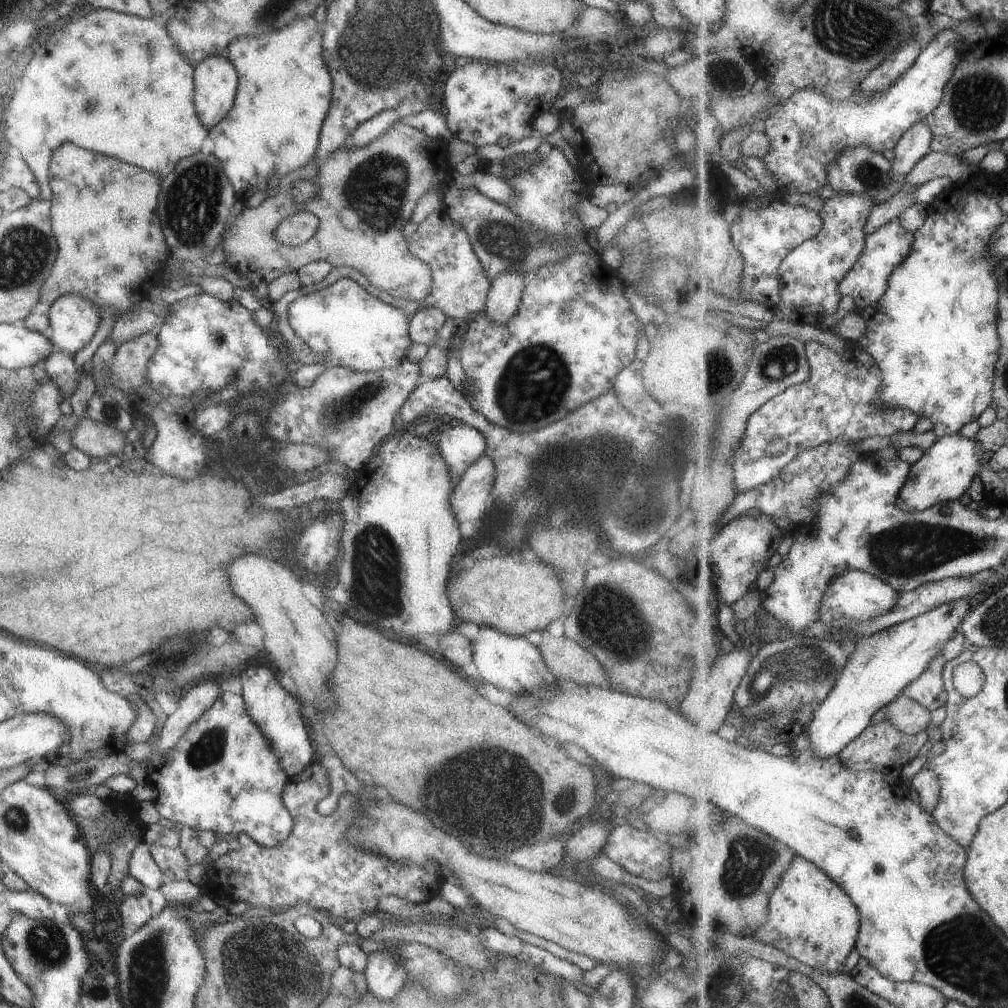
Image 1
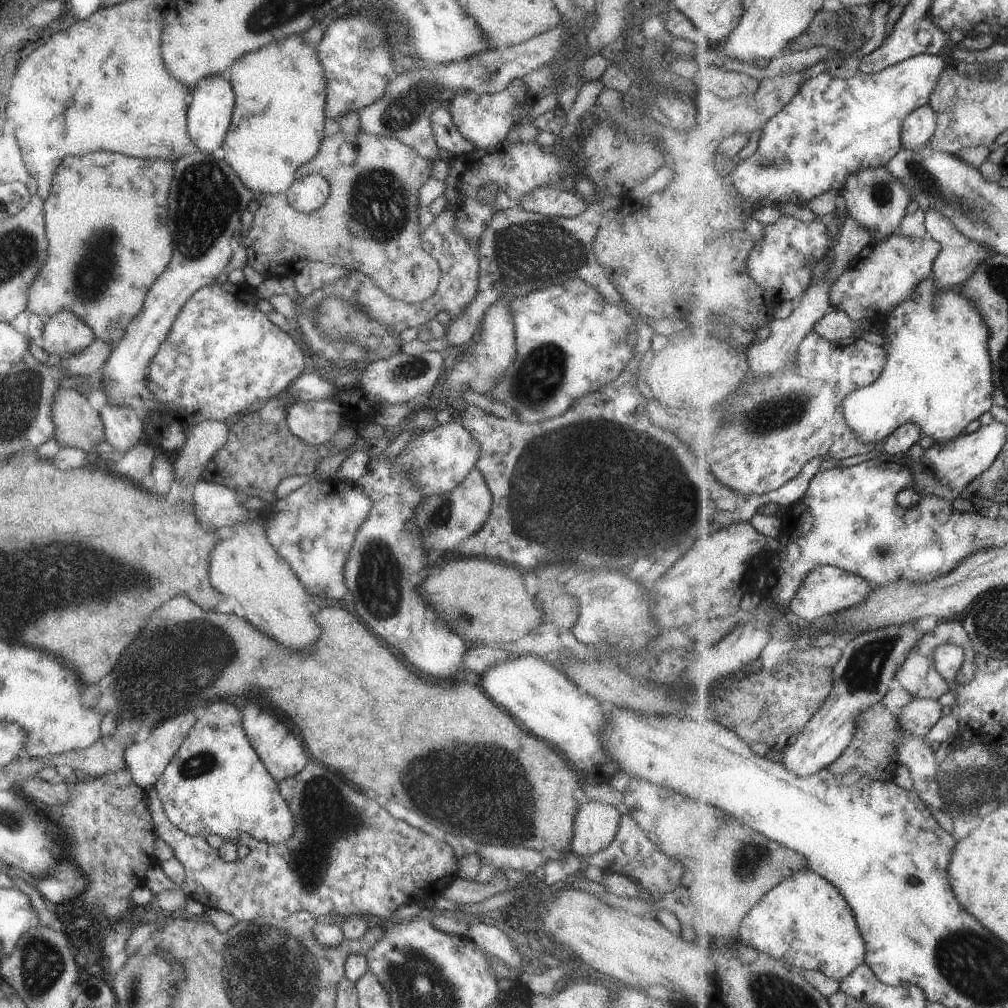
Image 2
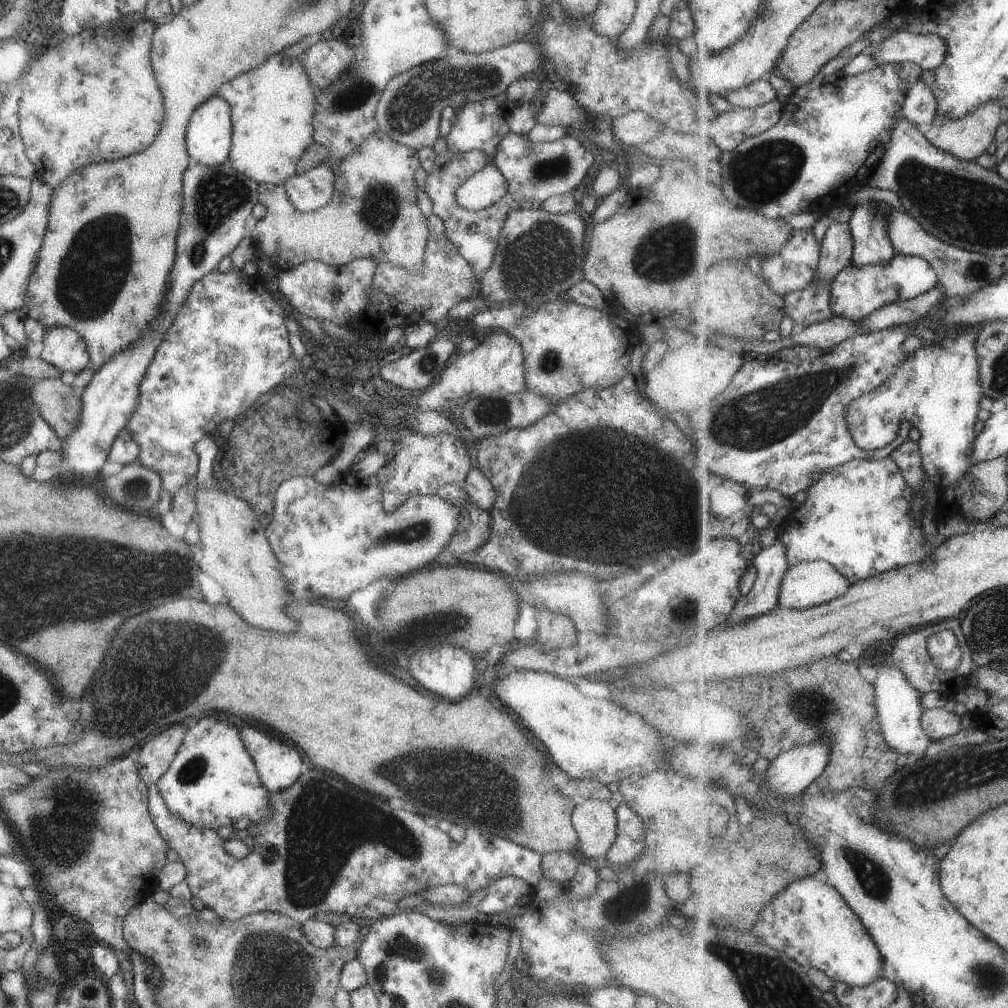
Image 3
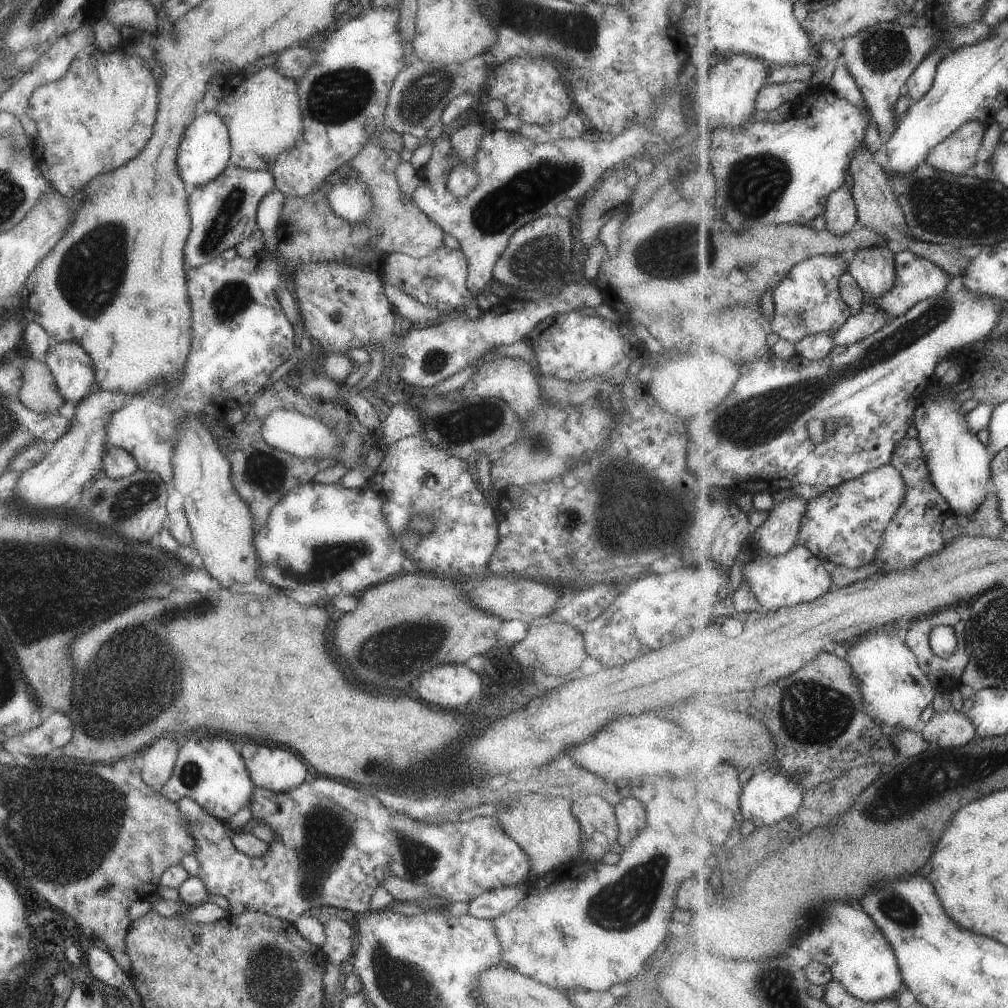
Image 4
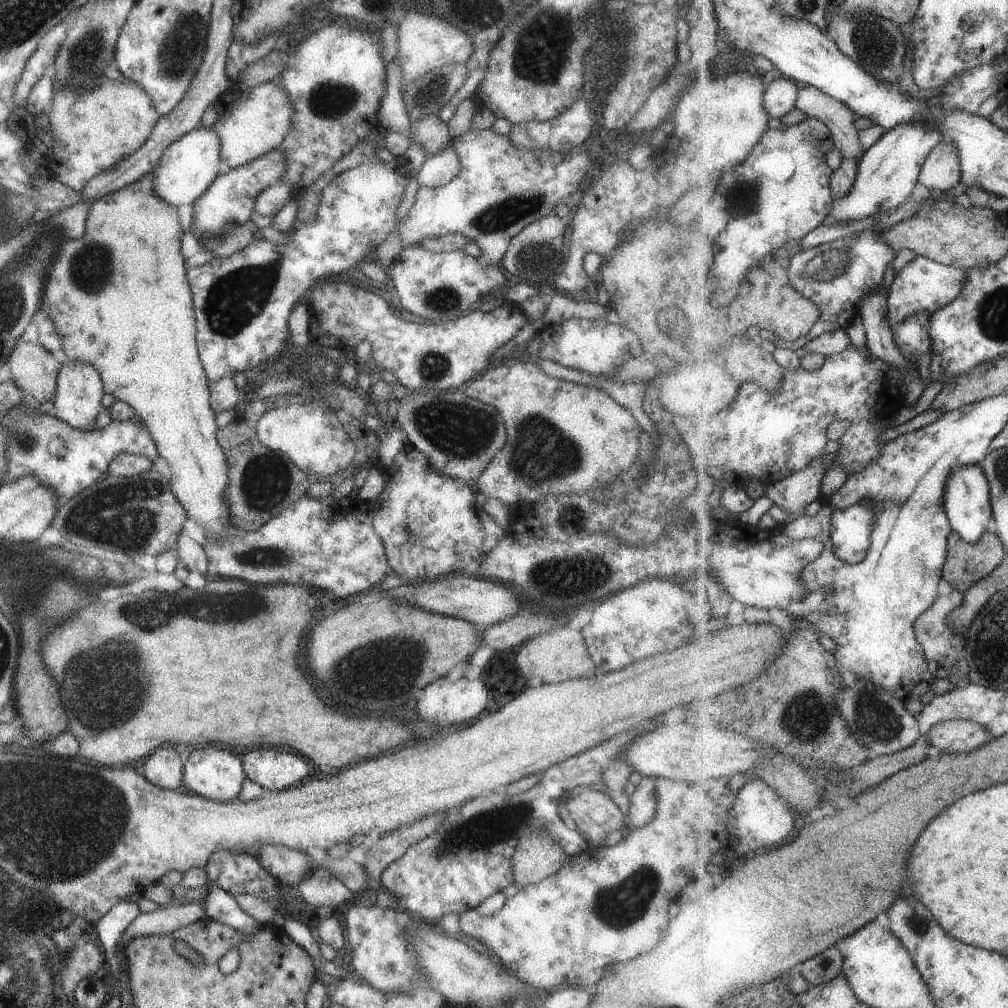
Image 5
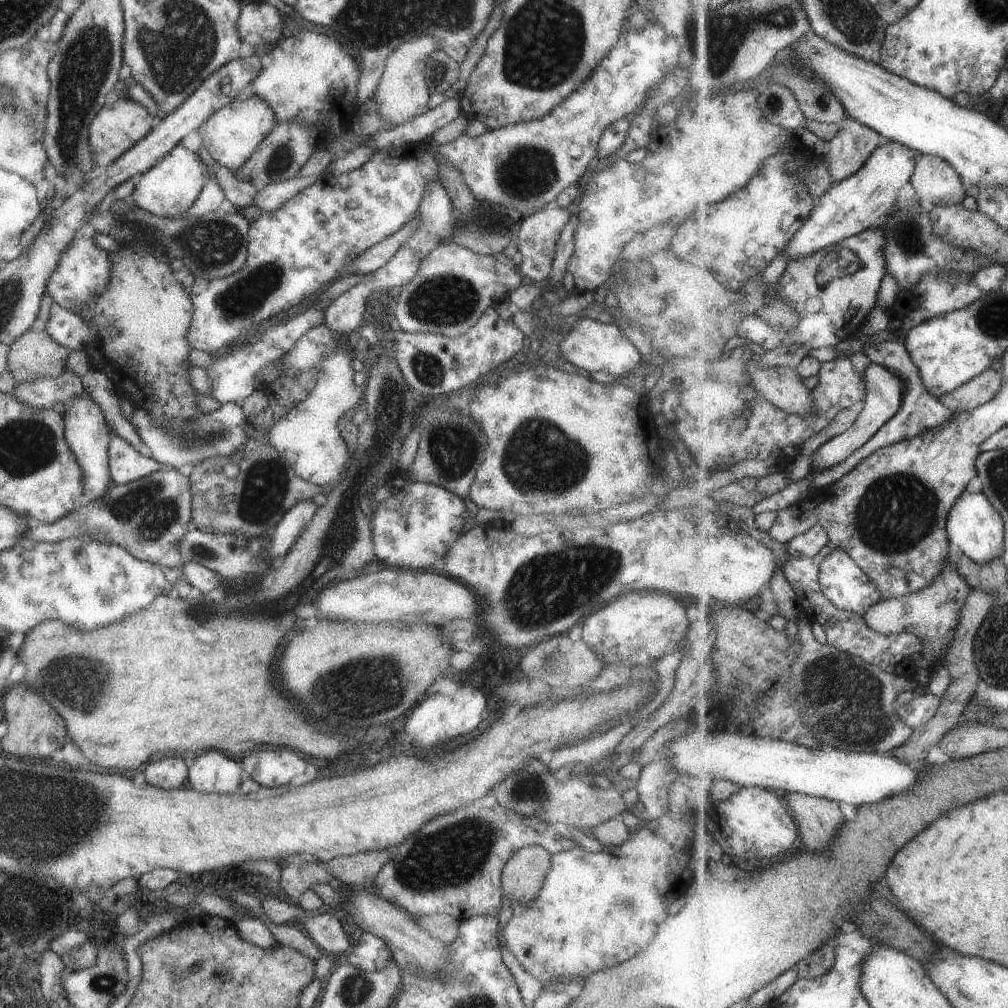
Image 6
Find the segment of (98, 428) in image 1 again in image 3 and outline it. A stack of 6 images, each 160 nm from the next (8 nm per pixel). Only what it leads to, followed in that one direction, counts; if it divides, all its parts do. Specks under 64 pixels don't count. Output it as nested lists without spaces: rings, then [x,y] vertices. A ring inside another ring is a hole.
[[[62,378],[36,379],[30,390],[41,418],[63,442],[79,422],[80,402]]]

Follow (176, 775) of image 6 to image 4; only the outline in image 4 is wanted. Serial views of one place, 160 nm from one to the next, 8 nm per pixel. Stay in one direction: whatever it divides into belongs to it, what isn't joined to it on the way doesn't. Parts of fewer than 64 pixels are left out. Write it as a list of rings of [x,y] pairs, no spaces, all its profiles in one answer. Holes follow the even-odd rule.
[[[163,736],[153,741],[147,748],[138,753],[141,757],[141,767],[139,769],[141,780],[152,788],[159,788],[168,780],[178,750],[179,748],[173,741],[172,736]]]

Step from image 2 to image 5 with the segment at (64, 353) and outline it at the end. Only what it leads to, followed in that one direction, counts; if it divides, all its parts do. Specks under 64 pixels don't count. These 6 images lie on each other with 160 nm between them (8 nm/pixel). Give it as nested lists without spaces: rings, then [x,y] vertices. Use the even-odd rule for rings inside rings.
[[[69,361],[61,365],[57,373],[54,397],[51,400],[55,417],[74,429],[90,431],[94,418],[103,411],[100,406],[103,394],[101,379],[92,366],[79,361]]]

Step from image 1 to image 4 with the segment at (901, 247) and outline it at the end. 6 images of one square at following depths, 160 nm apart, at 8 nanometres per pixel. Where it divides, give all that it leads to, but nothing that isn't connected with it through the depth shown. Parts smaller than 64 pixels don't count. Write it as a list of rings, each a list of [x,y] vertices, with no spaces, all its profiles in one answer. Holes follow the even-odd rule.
[[[911,251],[896,253],[896,282],[892,286],[892,289],[878,299],[864,296],[863,307],[864,310],[879,308],[887,311],[893,318],[897,318],[908,310],[911,310],[911,308],[921,301],[947,292],[950,282],[950,276],[929,259],[920,257]]]

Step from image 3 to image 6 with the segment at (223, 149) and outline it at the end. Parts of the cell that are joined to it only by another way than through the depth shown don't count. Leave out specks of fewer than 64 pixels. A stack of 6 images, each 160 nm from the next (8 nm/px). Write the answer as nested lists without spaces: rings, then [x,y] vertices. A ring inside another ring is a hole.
[[[177,144],[157,160],[153,166],[142,172],[131,192],[130,199],[137,207],[144,211],[147,210],[156,217],[181,217],[193,204],[205,181],[206,168],[198,155]]]

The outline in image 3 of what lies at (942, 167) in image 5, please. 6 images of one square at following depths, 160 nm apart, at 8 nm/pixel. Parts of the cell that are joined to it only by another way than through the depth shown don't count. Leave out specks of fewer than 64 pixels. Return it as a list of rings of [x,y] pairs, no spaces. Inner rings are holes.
[[[989,101],[986,105],[981,105],[979,109],[961,118],[948,117],[945,113],[938,111],[937,118],[932,122],[925,136],[936,147],[954,154],[961,160],[975,161],[981,154],[985,154],[987,148],[993,144],[993,140],[995,141],[997,129],[1003,122],[1001,120],[1003,107],[1004,104],[1001,101]]]

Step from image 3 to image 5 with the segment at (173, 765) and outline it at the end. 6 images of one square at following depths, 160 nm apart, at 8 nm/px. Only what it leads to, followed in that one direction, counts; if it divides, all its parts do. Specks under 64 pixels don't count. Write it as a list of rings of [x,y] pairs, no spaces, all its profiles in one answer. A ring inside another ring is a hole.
[[[199,748],[190,752],[187,761],[182,764],[179,789],[209,800],[228,802],[237,796],[245,779],[246,776],[237,755],[223,748]]]

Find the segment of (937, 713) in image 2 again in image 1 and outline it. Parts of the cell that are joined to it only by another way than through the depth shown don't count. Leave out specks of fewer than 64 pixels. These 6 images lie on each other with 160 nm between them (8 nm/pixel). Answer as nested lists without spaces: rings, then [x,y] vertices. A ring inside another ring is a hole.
[[[901,694],[886,707],[886,719],[900,731],[916,735],[928,730],[929,722],[931,722],[931,710],[926,709],[912,698]]]

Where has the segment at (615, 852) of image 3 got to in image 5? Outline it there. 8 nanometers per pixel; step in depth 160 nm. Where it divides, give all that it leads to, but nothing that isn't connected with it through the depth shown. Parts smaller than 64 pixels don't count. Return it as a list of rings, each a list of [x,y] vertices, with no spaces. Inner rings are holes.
[[[641,777],[628,796],[628,809],[624,816],[626,830],[643,826],[653,816],[655,794],[653,794],[653,778]]]

